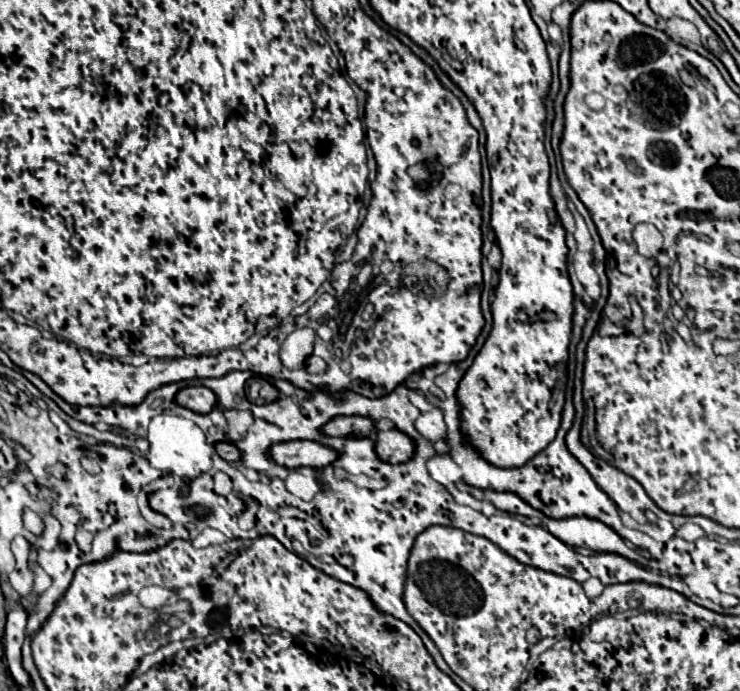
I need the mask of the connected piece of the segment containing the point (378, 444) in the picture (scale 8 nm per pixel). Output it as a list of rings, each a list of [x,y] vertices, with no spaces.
[[[392,428],[392,430],[378,430],[376,432],[376,440],[374,440],[374,448],[376,454],[382,462],[390,462],[390,464],[400,464],[406,462],[412,456],[412,440],[402,434],[400,430]]]

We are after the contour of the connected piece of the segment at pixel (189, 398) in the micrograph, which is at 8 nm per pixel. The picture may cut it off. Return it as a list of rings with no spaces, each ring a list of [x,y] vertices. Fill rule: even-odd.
[[[188,386],[178,390],[174,402],[198,414],[208,414],[208,410],[212,410],[212,406],[216,404],[216,396],[206,386]]]

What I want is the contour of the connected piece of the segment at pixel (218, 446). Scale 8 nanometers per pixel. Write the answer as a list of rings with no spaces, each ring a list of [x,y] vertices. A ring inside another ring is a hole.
[[[216,442],[214,450],[220,458],[224,458],[228,462],[238,462],[240,460],[240,450],[236,450],[236,446],[232,442]]]

